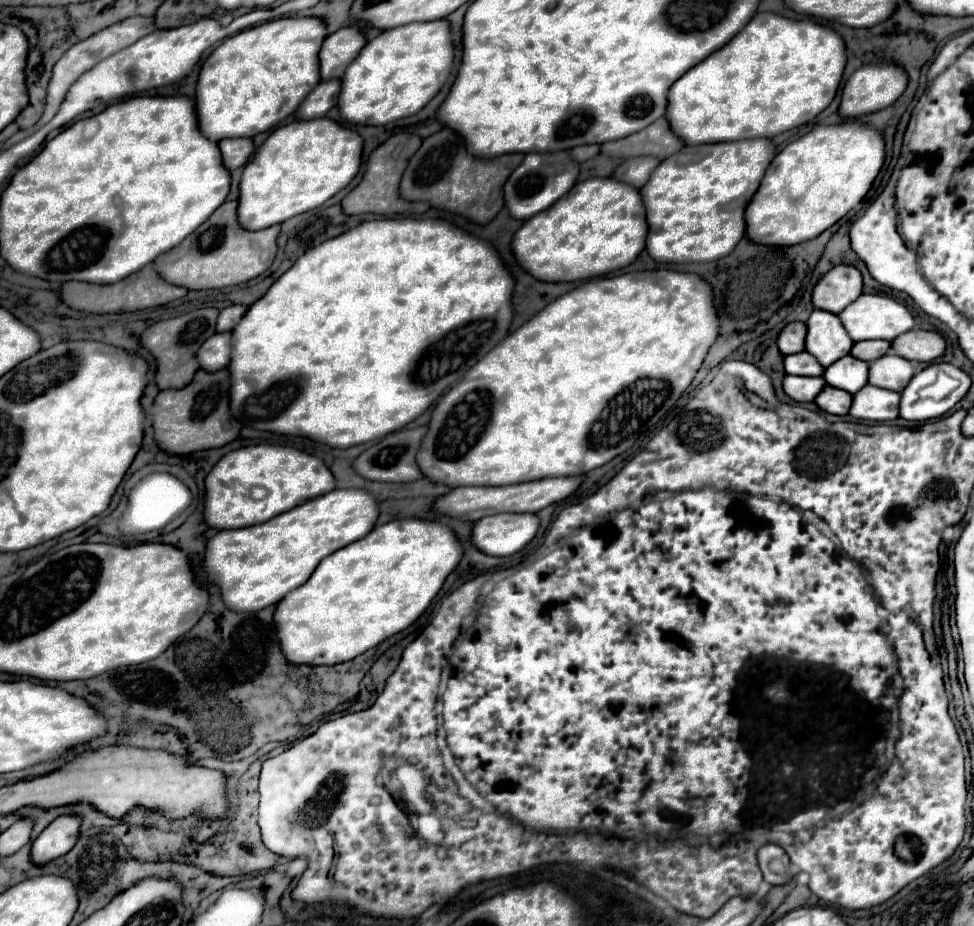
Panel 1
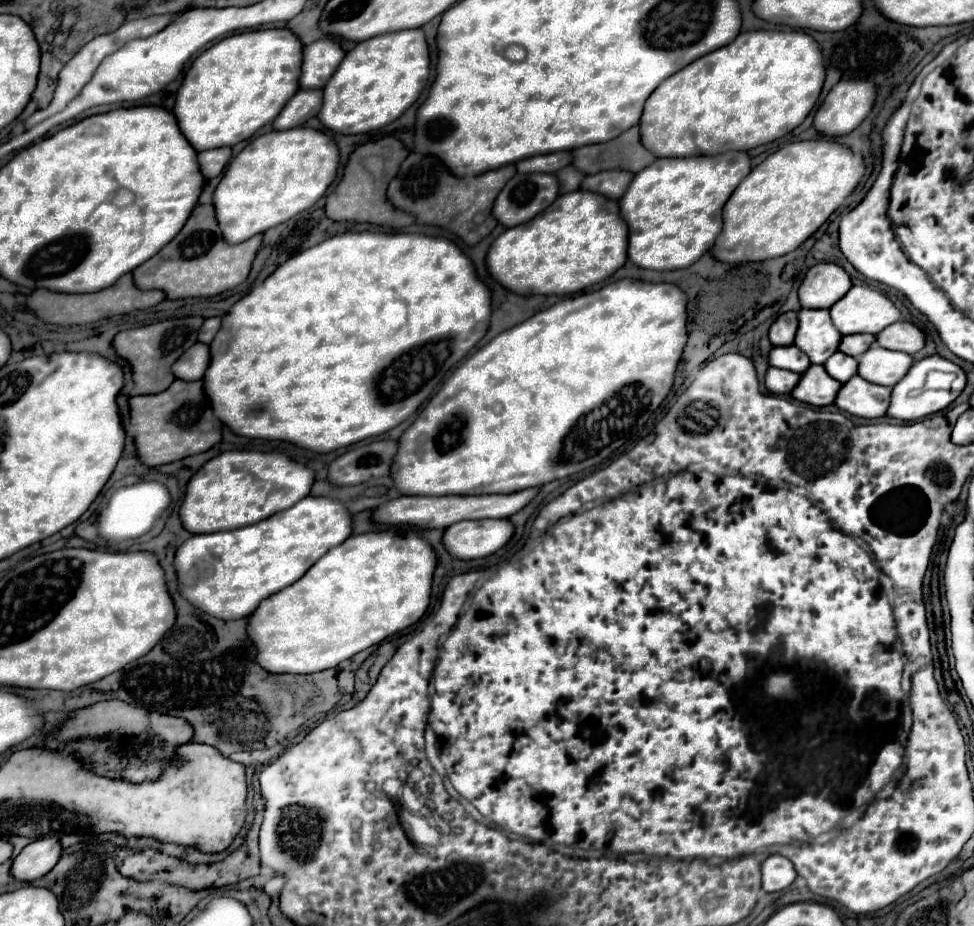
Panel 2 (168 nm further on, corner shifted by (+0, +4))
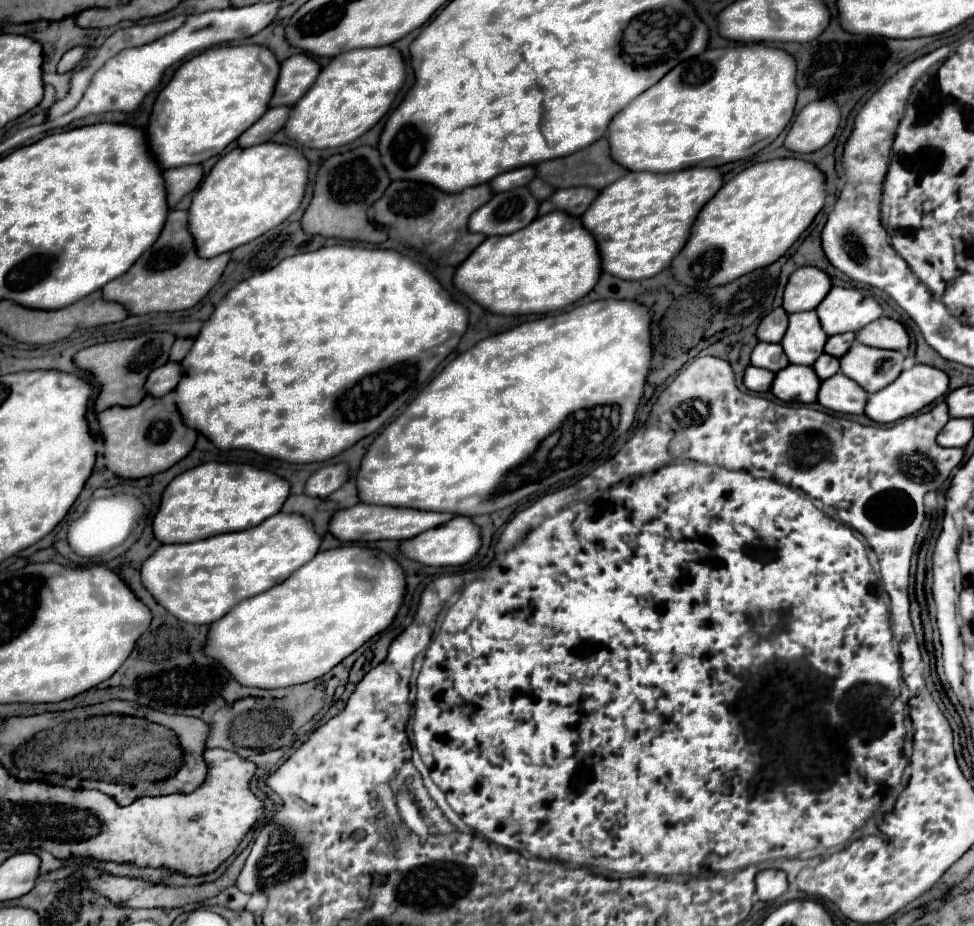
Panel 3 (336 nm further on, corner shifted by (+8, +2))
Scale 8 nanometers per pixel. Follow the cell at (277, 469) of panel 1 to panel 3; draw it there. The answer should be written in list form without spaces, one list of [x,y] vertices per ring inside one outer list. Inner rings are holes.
[[[202,463],[198,467],[192,467],[180,475],[176,475],[168,487],[162,493],[162,501],[158,507],[158,513],[152,519],[152,531],[154,537],[160,543],[192,543],[200,539],[208,539],[212,535],[228,533],[228,531],[244,531],[248,527],[256,527],[270,515],[276,515],[280,507],[284,505],[286,497],[290,493],[290,485],[276,477],[274,473],[256,469],[252,465],[240,465],[240,463]]]

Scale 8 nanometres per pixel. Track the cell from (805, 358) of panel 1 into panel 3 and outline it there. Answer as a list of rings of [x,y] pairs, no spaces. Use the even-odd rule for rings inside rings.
[[[758,343],[750,355],[750,363],[754,367],[762,367],[768,369],[772,373],[778,373],[780,369],[784,369],[788,365],[788,357],[784,355],[780,345],[772,345],[772,343]]]

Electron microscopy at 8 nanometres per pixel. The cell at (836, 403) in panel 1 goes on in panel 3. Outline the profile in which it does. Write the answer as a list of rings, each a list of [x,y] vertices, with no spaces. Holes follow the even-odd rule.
[[[788,365],[786,369],[780,369],[770,387],[772,395],[780,401],[796,403],[814,403],[818,389],[820,379],[814,369],[806,365]]]

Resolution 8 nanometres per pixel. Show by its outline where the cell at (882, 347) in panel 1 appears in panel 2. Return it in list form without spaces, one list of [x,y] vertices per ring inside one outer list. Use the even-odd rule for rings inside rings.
[[[848,335],[842,339],[840,343],[840,351],[850,355],[850,357],[858,357],[864,351],[868,351],[868,347],[876,341],[874,335]]]

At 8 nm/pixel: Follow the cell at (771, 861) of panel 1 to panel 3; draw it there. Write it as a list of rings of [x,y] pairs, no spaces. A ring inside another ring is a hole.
[[[766,869],[756,875],[756,893],[758,893],[760,901],[778,899],[786,889],[788,889],[788,879],[786,879],[784,871]]]

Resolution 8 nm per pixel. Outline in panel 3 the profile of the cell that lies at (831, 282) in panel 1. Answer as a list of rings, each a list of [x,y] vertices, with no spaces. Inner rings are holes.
[[[800,267],[790,275],[786,283],[782,307],[788,313],[816,309],[830,291],[830,287],[832,283],[824,271],[816,267]]]

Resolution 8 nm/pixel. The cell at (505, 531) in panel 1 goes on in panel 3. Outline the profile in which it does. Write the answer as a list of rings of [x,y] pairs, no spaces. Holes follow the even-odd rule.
[[[452,517],[452,521],[446,521],[436,529],[428,529],[408,541],[400,541],[400,553],[410,561],[428,567],[450,567],[468,563],[478,553],[480,543],[480,529],[468,517]]]

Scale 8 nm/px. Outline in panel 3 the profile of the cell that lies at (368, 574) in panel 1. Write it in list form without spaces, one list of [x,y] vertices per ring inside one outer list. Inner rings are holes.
[[[344,545],[322,551],[280,585],[274,585],[256,597],[244,599],[220,621],[214,621],[208,631],[208,645],[204,645],[204,653],[218,661],[244,687],[280,689],[308,683],[328,673],[370,637],[384,631],[394,621],[402,605],[404,589],[406,581],[402,567],[396,561],[380,561],[374,549]]]

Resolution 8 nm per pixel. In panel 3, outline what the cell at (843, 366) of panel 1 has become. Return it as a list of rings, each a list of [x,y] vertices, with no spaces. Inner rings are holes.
[[[822,353],[822,355],[816,359],[816,363],[814,363],[814,371],[816,371],[816,375],[818,375],[820,379],[828,379],[828,377],[832,377],[834,373],[840,371],[840,363],[838,363],[836,357]]]

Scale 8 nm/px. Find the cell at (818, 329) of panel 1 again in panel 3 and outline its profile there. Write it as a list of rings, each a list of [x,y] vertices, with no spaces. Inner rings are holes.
[[[816,311],[792,313],[788,331],[782,337],[782,349],[790,363],[796,365],[814,365],[822,355],[828,335],[824,333]]]

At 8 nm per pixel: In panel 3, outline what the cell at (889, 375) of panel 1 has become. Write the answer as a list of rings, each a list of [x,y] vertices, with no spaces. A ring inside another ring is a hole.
[[[852,343],[852,349],[840,357],[840,371],[854,379],[866,393],[876,393],[890,385],[902,373],[904,355],[900,351],[876,349]]]

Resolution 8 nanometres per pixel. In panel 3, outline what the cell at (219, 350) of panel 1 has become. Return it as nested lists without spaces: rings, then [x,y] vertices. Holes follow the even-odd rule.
[[[166,363],[158,369],[154,369],[150,375],[148,375],[148,381],[144,385],[144,391],[146,395],[152,395],[152,397],[164,397],[166,393],[170,393],[176,383],[180,381],[180,363]]]

